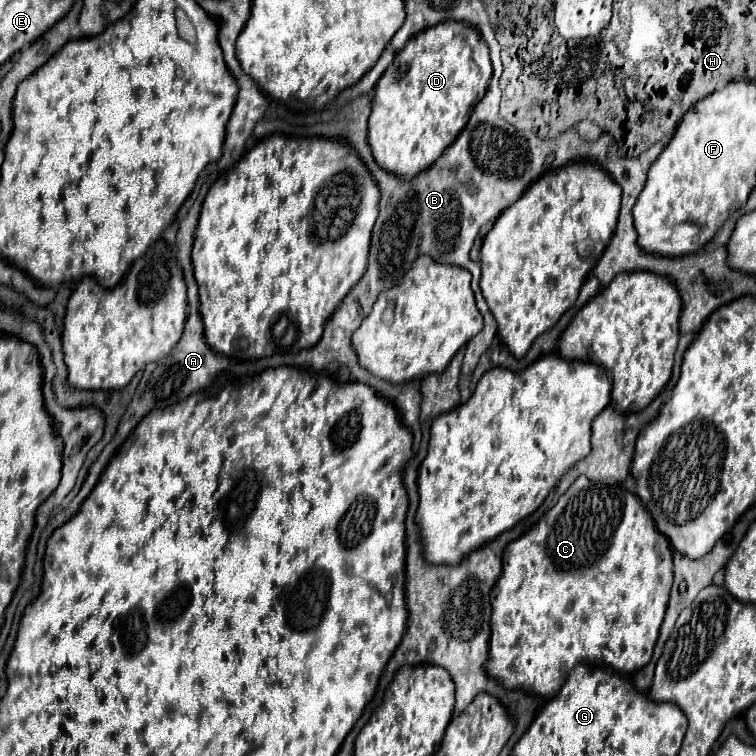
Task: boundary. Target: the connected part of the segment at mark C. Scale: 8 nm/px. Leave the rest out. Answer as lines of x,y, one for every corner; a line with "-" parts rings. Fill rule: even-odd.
579,477
567,493
557,501
557,505
545,513
545,517
523,537
517,541
511,541
505,549
503,555
503,571
499,581
495,583
491,591
491,605
493,605
493,617
491,617
491,641
489,641
489,661
487,661
487,671
491,677
499,679
505,689
527,689
537,695
549,697
559,693
563,687
563,681
567,679
567,673
583,661
595,663
595,665
607,665
623,675
631,675
637,669
645,667
653,655
655,641
659,637
659,627
669,603
669,593
673,585
673,551
667,541
657,529
655,521
651,521
651,513
647,513
647,507
629,493
621,485
609,485
609,483
593,483
587,477

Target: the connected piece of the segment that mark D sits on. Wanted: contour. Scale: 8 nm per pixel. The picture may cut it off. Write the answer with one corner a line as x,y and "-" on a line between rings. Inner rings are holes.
443,21
411,37
397,53
395,61
387,67
381,81
375,85
373,113
369,117
369,147
375,161
389,173
407,179
435,163
443,149
455,141
459,131
465,127
473,107
483,99
491,73
489,47
473,25
461,21

